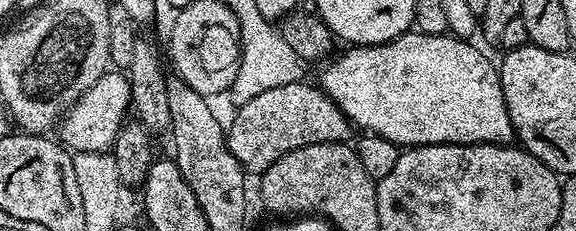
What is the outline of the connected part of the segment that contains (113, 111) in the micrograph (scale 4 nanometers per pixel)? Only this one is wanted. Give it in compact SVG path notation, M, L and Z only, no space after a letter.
M108 71L93 83L62 114L58 140L75 153L105 153L114 146L119 128L125 124L131 104L131 82L119 71Z

